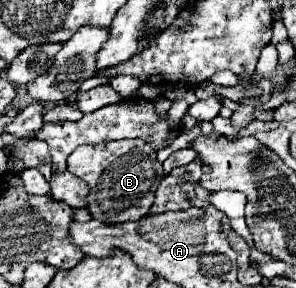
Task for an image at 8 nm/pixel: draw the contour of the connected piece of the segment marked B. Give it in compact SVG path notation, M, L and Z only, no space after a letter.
M140 138L112 140L98 146L90 144L78 146L68 156L68 170L90 187L88 206L86 206L90 216L94 220L110 224L122 224L146 216L154 202L156 186L164 178L162 164L156 158L156 150L148 142L142 142Z

